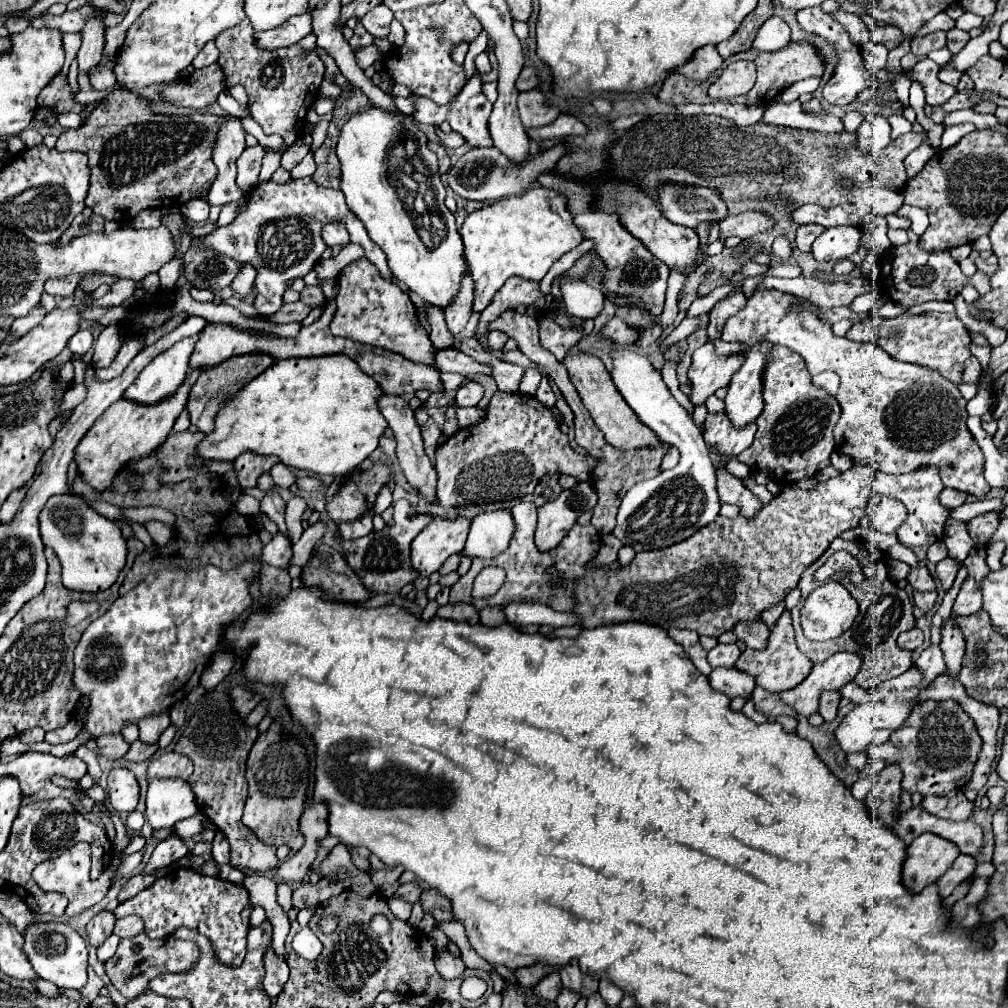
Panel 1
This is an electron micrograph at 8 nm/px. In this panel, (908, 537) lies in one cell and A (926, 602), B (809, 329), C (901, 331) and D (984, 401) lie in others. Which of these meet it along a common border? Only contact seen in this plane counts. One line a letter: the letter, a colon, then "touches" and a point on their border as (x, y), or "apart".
A: apart
B: touches (915, 469)
C: apart
D: apart

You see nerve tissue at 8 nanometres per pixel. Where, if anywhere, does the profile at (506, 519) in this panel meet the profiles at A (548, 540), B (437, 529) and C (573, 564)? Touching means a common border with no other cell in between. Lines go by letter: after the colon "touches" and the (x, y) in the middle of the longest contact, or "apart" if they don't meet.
A: apart
B: touches (466, 536)
C: touches (508, 544)

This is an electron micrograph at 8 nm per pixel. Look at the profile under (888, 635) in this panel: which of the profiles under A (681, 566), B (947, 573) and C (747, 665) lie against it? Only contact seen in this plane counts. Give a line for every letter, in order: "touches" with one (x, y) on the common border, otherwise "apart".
A: touches (802, 572)
B: apart
C: touches (795, 639)

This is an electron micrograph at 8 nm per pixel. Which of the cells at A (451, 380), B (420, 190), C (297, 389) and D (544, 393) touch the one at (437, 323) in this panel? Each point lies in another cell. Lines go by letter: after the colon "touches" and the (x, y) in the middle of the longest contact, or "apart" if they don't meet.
A: apart
B: touches (437, 306)
C: apart
D: apart

